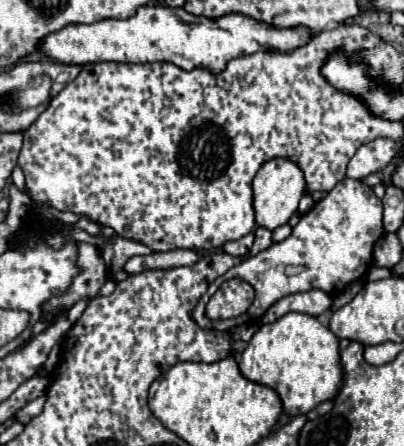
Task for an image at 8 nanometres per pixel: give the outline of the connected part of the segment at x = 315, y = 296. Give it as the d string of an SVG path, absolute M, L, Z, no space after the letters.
M311 289L305 293L287 295L287 297L279 299L275 305L271 305L271 309L267 309L267 313L261 317L261 323L275 323L279 317L283 317L291 311L299 311L299 313L307 313L307 315L317 317L323 311L327 311L331 307L331 303L333 303L331 295L321 289Z

